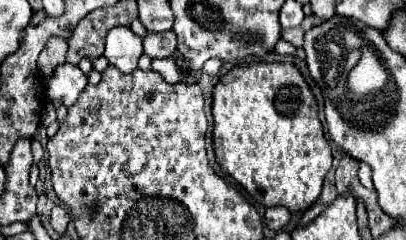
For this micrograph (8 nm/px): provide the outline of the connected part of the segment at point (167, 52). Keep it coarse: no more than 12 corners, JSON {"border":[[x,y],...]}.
{"border":[[174,32],[144,36],[144,54],[166,58],[176,50]]}

